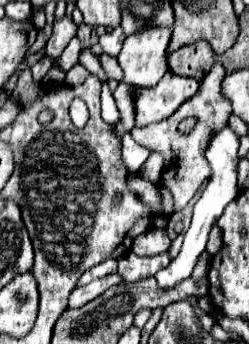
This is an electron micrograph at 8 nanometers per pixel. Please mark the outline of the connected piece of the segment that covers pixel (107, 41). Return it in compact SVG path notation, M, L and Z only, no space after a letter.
M115 28L113 32L103 34L103 36L99 38L99 44L101 44L101 48L103 48L105 54L109 54L109 56L117 56L119 50L121 50L123 40L125 40L125 36L123 36L121 28Z

